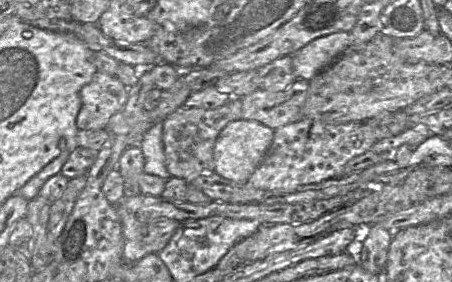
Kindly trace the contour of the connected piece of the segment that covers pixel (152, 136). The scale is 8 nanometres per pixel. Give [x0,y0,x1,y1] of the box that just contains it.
[140,122,171,180]

